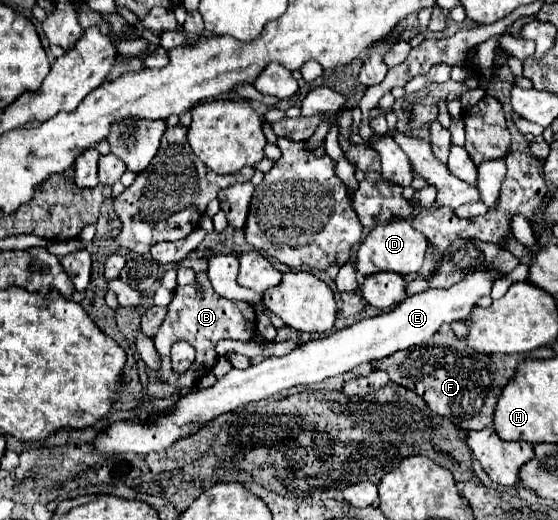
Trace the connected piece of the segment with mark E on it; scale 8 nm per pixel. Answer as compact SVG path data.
M494 268L468 272L464 276L464 280L460 280L458 284L454 284L450 288L428 288L426 292L406 298L404 302L400 302L396 306L396 310L392 310L388 314L364 318L364 320L352 324L350 328L338 330L326 338L306 342L300 348L292 350L288 356L266 358L256 366L248 366L246 370L232 368L212 388L206 388L206 390L198 388L196 392L182 396L172 408L162 412L154 422L148 422L148 424L114 422L110 428L102 430L96 436L94 444L100 452L108 452L108 454L112 454L112 452L148 454L148 452L166 450L176 440L198 432L216 416L230 412L238 406L270 398L270 396L278 394L280 390L286 390L292 386L312 386L312 384L322 382L330 376L344 374L364 362L380 360L380 358L392 356L398 350L408 350L412 346L420 346L430 336L434 336L442 324L452 324L454 320L468 318L472 308L476 306L476 302L484 296L490 296L492 284L500 276L502 276L502 272L498 272Z

